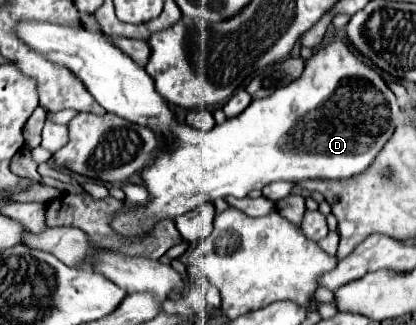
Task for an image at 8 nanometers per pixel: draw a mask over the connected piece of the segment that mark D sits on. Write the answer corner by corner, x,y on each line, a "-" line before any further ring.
41,21
19,23
17,35
49,61
59,63
67,67
73,75
77,75
83,81
85,89
107,113
115,113
131,123
149,127
153,133
159,135
161,141
167,141
157,149
157,155
139,171
141,183
149,191
149,203
125,203
125,207
113,215
111,225
115,233
127,239
143,237
161,219
174,221
177,215
183,215
201,203
213,204
215,199
225,199
228,196
245,197
249,191
263,189
273,181
299,183
303,179
353,177
373,163
375,155
393,135
399,117
399,105
393,91
387,87
381,75
369,65
365,65
361,57
353,53
351,45
339,35
335,35
327,45
319,47
319,51
307,61
305,71
299,79
277,89
265,99
255,99
241,115
231,117
223,125
215,125
211,131
205,133
185,123
177,123
175,113
169,109
169,103
157,93
153,79
145,73
145,69
137,67
131,57
111,45
105,35
93,33
87,27
71,29

